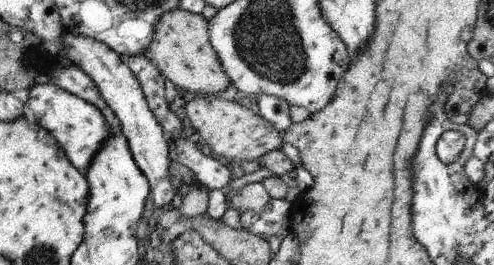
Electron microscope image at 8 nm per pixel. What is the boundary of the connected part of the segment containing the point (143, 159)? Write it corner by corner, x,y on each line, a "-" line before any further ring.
66,28
66,35
63,40
62,56
68,58
72,64
82,68
84,73
89,73
97,87
101,91
106,104
113,108
113,111
120,118
122,134
129,141
131,152
137,161
138,168
149,177
152,200
157,208
163,208
170,204
176,190
168,182
168,144
162,132
161,123
154,116
149,103
146,100
145,93
141,87
141,82
132,72
129,66
126,66
113,48
110,48
102,41
75,33

